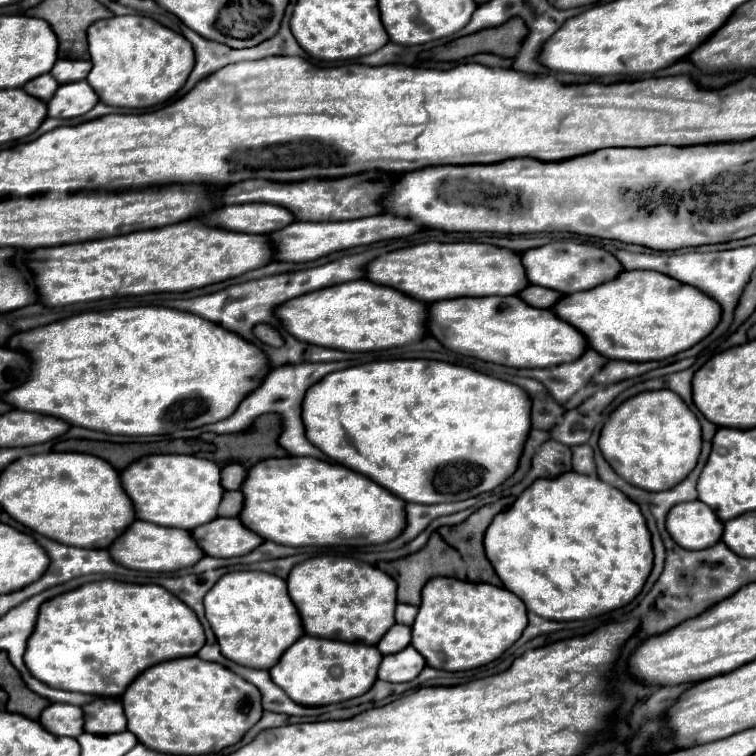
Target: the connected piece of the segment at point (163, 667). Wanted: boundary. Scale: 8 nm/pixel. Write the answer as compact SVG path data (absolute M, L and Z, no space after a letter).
M199 656L161 662L139 674L123 694L123 708L127 716L127 730L131 730L141 744L165 754L205 754L209 750L221 752L223 748L237 744L263 714L261 692L257 686L225 666L201 660Z

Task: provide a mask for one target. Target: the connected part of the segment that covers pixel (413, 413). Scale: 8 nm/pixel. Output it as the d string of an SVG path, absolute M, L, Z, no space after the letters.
M379 360L379 362L367 362L361 366L333 372L307 390L307 394L303 398L303 422L305 422L305 434L307 434L309 442L313 442L313 446L317 446L331 460L335 460L337 464L347 466L351 470L357 470L359 474L365 474L367 478L381 484L385 490L389 490L397 498L401 498L403 502L417 502L417 504L457 502L457 500L467 500L481 492L493 490L495 486L505 482L517 470L517 462L521 458L523 444L531 430L529 402L525 402L525 394L521 394L521 390L517 390L517 386L503 382L499 378L475 372L465 366L455 366L455 364L437 362L437 360Z

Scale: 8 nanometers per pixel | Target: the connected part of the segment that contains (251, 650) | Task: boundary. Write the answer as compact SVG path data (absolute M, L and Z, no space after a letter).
M229 572L205 596L205 614L219 640L221 654L249 668L269 670L305 630L287 594L287 582L269 572Z

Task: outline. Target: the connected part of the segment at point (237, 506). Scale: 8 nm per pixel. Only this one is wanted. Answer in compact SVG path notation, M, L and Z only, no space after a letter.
M225 492L223 494L223 500L219 504L217 516L235 518L235 516L239 516L241 508L243 508L243 494L241 492Z

